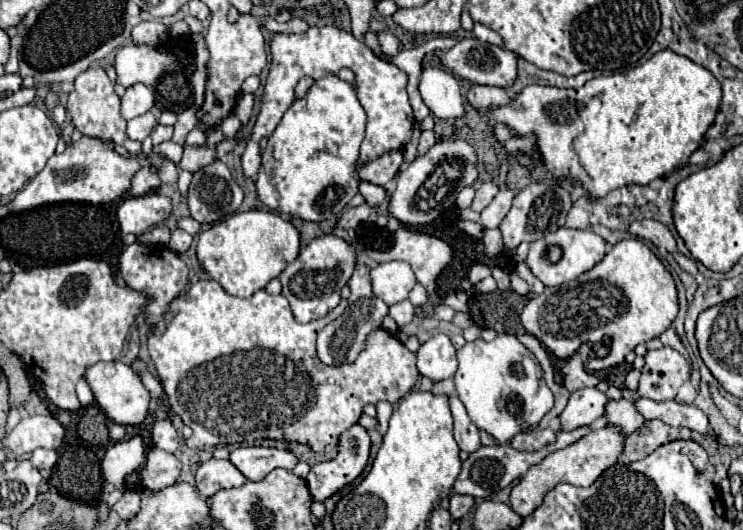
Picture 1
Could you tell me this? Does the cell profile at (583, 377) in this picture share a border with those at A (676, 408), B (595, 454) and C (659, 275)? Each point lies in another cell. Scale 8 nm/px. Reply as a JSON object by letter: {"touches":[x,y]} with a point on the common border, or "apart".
{"A":"apart","B":"apart","C":{"touches":[587,370]}}

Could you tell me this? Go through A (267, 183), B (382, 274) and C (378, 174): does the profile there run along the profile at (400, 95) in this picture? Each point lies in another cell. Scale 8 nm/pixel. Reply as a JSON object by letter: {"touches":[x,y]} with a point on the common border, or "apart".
{"A":{"touches":[365,124]},"B":"apart","C":{"touches":[380,156]}}

